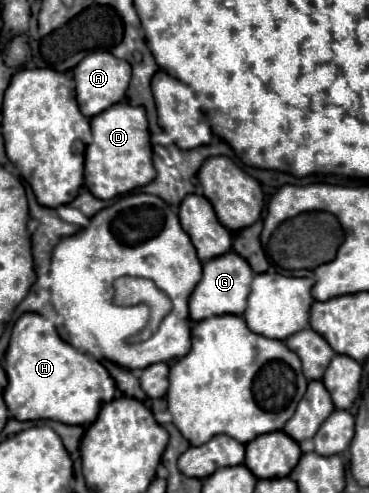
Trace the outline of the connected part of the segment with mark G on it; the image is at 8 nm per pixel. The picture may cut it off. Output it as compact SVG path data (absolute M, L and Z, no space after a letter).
M235 252L223 254L223 258L213 258L211 262L203 264L203 278L195 286L191 300L189 300L189 316L193 322L199 322L209 316L223 316L223 314L235 314L241 316L245 312L245 304L249 298L253 280L251 266Z

